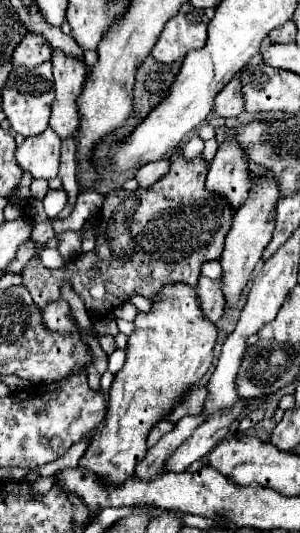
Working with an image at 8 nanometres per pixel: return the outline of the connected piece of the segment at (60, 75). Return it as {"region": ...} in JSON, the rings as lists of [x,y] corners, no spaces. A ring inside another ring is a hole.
{"region":[[[60,49],[52,51],[52,73],[54,73],[54,103],[50,127],[60,135],[60,139],[72,137],[78,129],[78,111],[76,97],[82,91],[86,79],[86,63],[62,53]]]}

